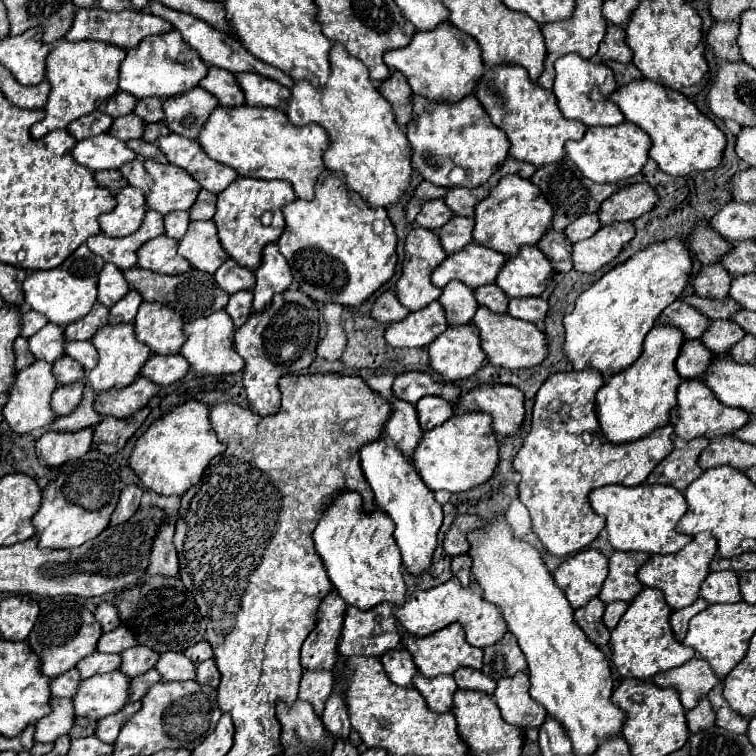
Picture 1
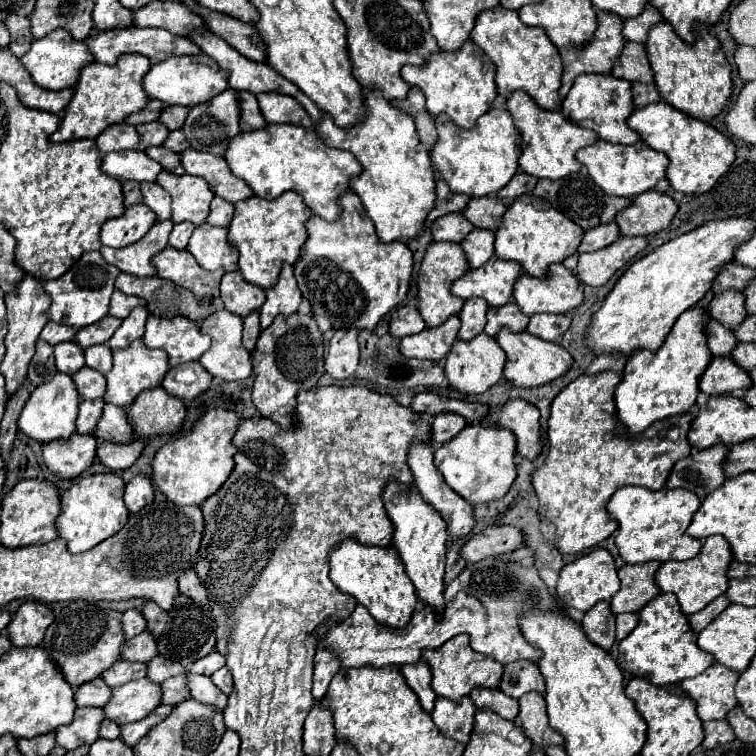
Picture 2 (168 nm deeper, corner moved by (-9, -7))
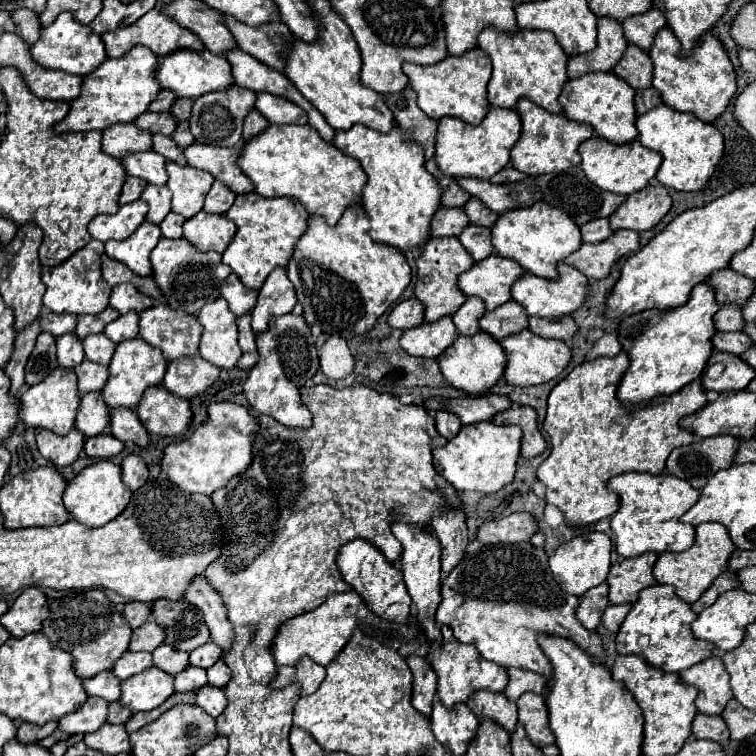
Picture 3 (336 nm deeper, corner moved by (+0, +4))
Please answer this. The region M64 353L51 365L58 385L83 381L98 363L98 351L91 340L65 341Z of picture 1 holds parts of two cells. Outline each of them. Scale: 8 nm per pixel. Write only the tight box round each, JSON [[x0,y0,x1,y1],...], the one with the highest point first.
[[64,340,98,374],[51,355,86,385]]

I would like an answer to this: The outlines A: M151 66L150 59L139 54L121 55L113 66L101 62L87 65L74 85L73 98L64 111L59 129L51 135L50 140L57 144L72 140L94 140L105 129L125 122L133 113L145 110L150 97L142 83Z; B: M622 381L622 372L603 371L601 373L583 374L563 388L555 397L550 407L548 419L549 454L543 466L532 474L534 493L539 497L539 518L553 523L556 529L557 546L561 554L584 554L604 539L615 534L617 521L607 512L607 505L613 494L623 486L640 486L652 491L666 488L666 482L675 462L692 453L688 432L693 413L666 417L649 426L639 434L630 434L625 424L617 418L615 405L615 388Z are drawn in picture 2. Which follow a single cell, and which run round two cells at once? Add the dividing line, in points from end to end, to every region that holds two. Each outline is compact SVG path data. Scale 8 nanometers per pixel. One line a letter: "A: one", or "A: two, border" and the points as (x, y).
A: one
B: one

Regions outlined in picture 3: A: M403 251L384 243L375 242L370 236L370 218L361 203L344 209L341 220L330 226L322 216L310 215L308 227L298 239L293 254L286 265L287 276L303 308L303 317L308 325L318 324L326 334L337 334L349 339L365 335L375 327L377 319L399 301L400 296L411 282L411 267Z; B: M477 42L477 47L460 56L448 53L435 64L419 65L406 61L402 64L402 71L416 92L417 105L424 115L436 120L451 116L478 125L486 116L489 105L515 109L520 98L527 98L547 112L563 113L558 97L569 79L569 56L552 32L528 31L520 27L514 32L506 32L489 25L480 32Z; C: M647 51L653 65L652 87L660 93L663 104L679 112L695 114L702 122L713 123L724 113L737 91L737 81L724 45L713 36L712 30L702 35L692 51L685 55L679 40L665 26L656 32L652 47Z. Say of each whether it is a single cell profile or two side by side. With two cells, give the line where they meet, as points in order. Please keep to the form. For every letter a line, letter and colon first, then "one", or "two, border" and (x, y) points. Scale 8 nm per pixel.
A: one
B: two, border (477, 47), (489, 57), (491, 63), (491, 73), (486, 85), (486, 97), (489, 104)
C: one

